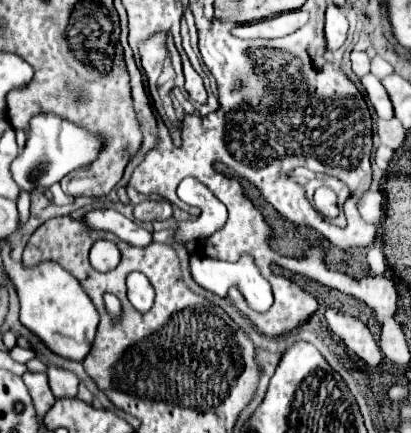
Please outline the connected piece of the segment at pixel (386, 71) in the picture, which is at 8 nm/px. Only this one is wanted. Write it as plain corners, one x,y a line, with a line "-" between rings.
375,56
373,60
371,60
371,74
375,74
377,78
385,78
385,76
391,76
395,70
393,70
393,66
387,62
387,60
383,60
381,56

